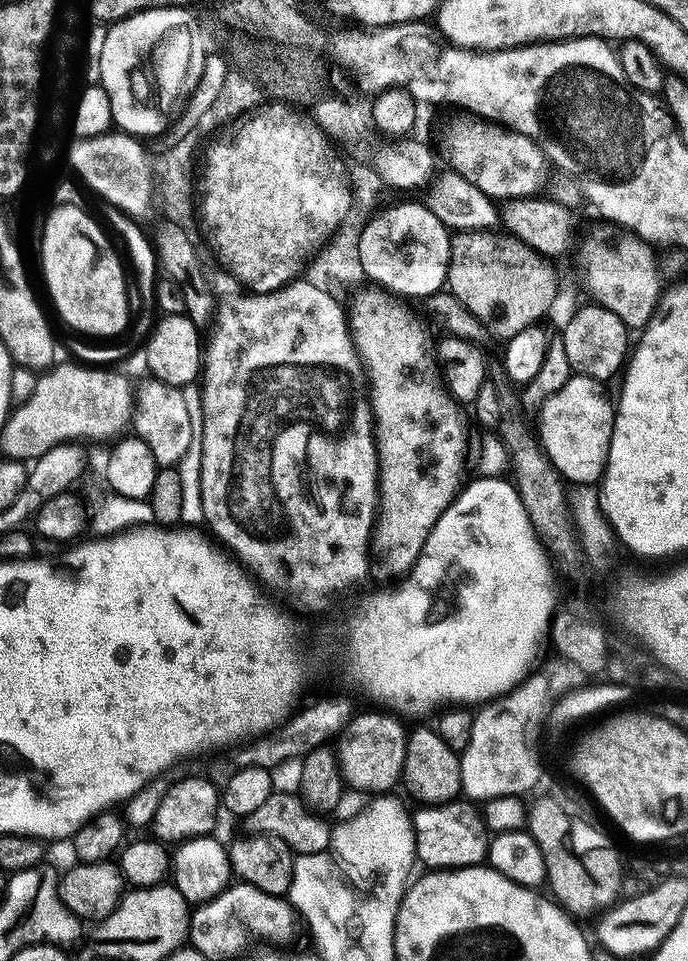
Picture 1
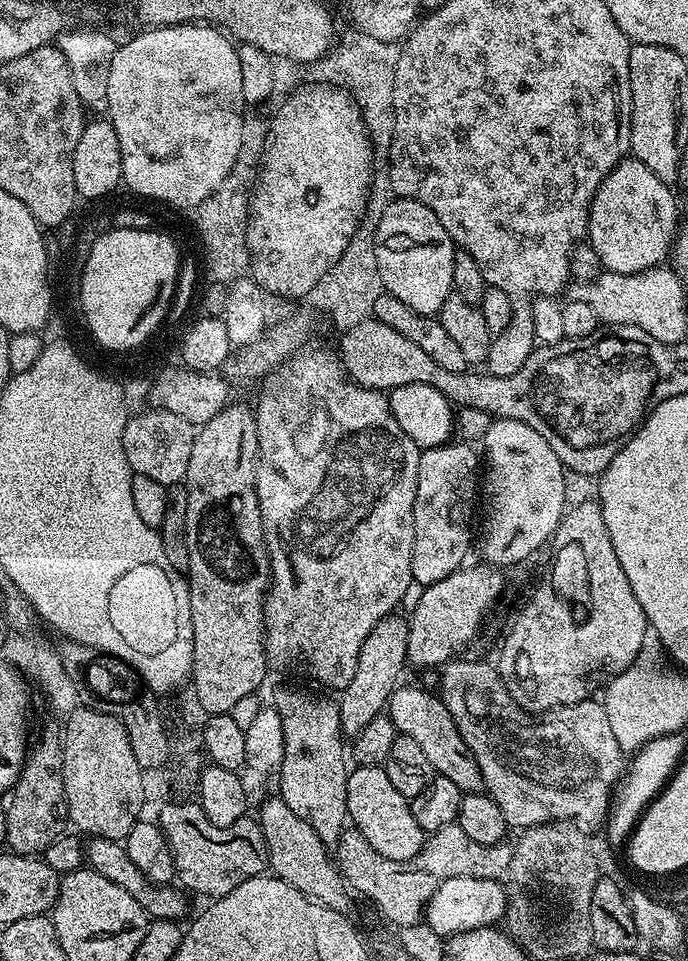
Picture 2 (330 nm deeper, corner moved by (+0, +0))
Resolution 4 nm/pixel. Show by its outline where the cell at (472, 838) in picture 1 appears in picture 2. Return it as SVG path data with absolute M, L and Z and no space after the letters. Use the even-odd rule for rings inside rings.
M356 766L356 769L353 767L349 771L346 782L346 806L348 807L347 819L350 821L351 827L360 832L362 838L366 838L366 842L370 842L370 846L374 846L374 850L378 854L382 854L382 858L409 860L424 849L426 834L422 830L422 826L418 826L418 822L414 822L409 797L398 794L398 790L394 790L390 778L386 778L383 767Z

